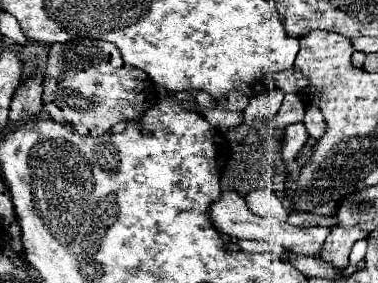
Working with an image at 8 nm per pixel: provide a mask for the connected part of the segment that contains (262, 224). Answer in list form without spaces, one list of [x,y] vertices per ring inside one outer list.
[[[223,191],[221,199],[217,199],[217,203],[211,203],[207,215],[211,217],[213,227],[217,231],[225,233],[225,235],[231,235],[231,237],[237,237],[237,239],[265,239],[265,241],[271,241],[271,243],[275,243],[275,245],[279,245],[283,249],[291,249],[291,251],[301,253],[301,255],[319,253],[326,237],[330,233],[329,227],[300,228],[293,227],[289,223],[281,223],[277,219],[257,217],[255,213],[249,211],[245,199],[237,191]]]

